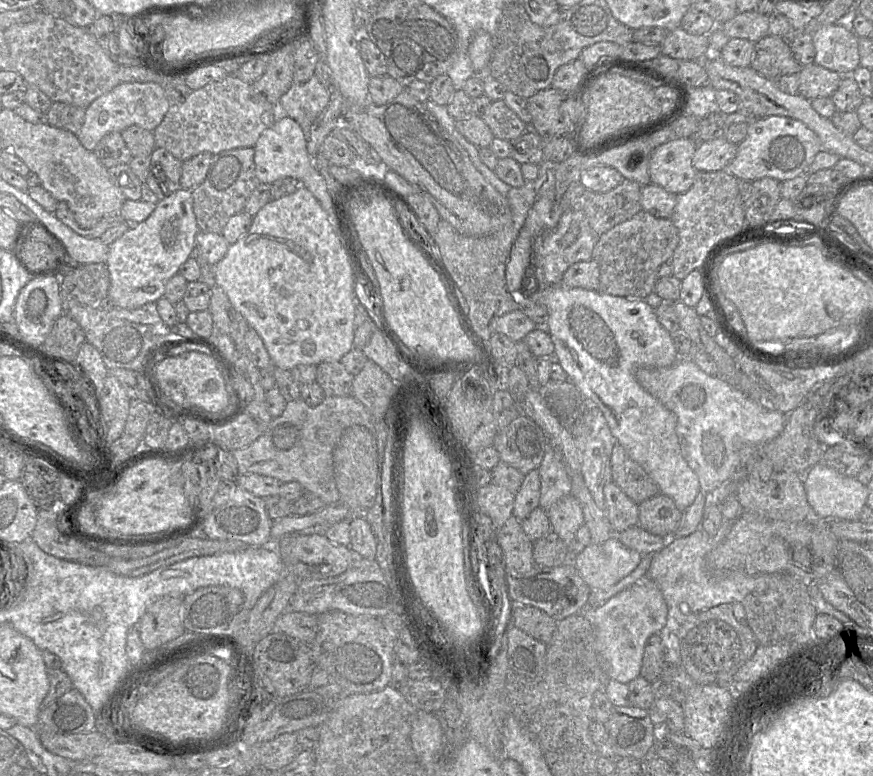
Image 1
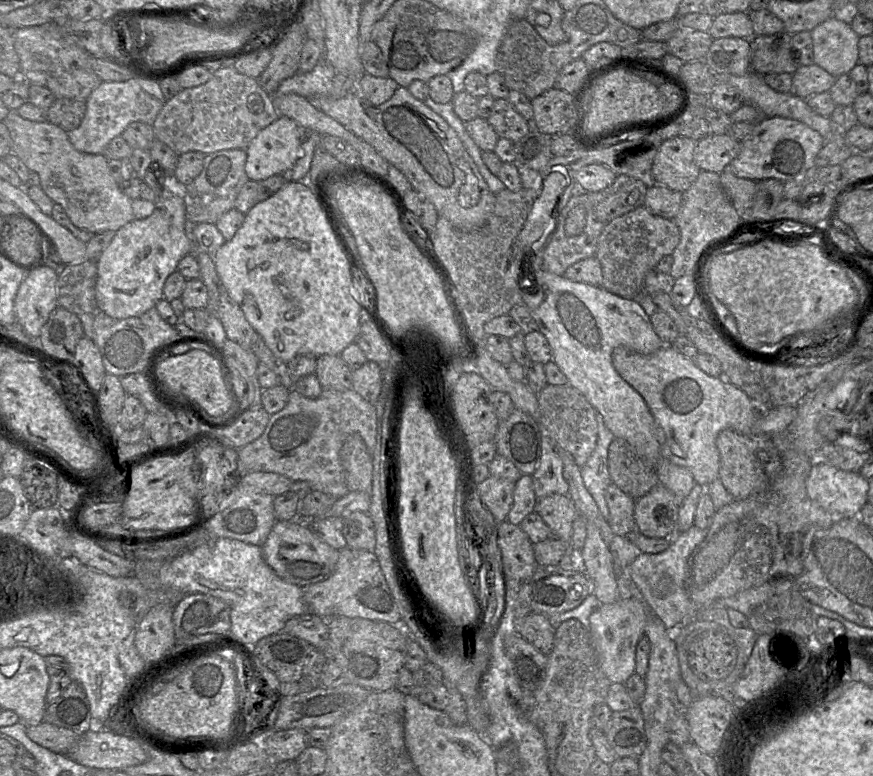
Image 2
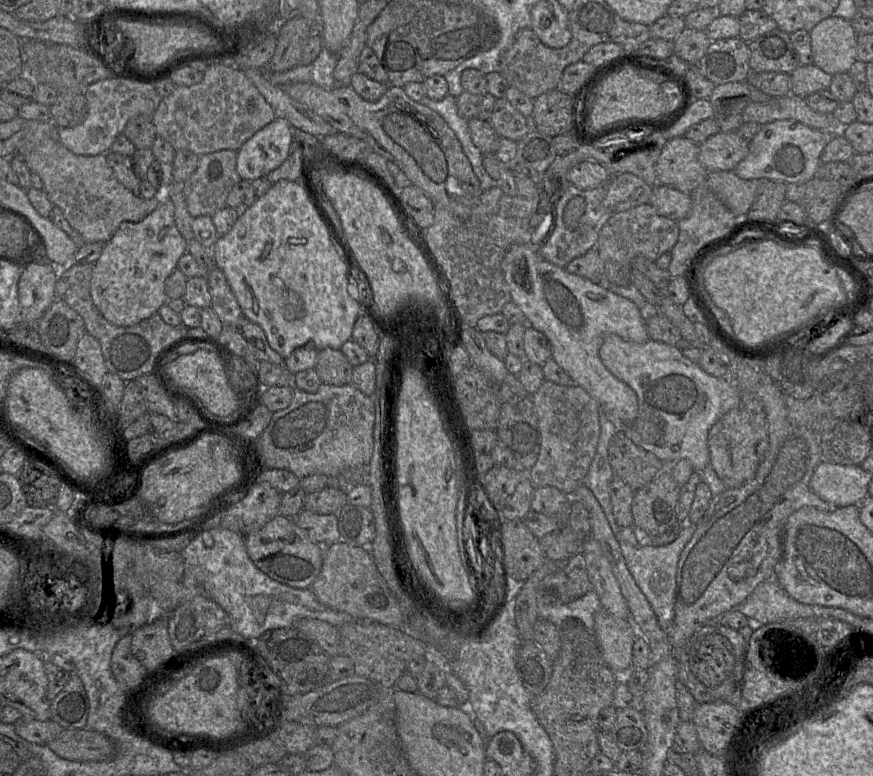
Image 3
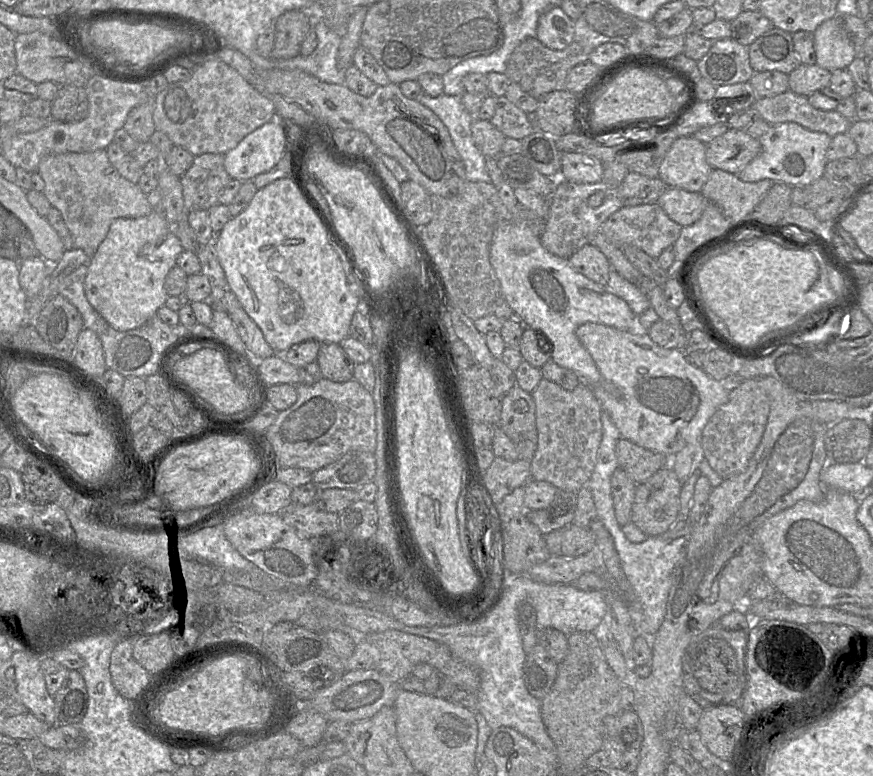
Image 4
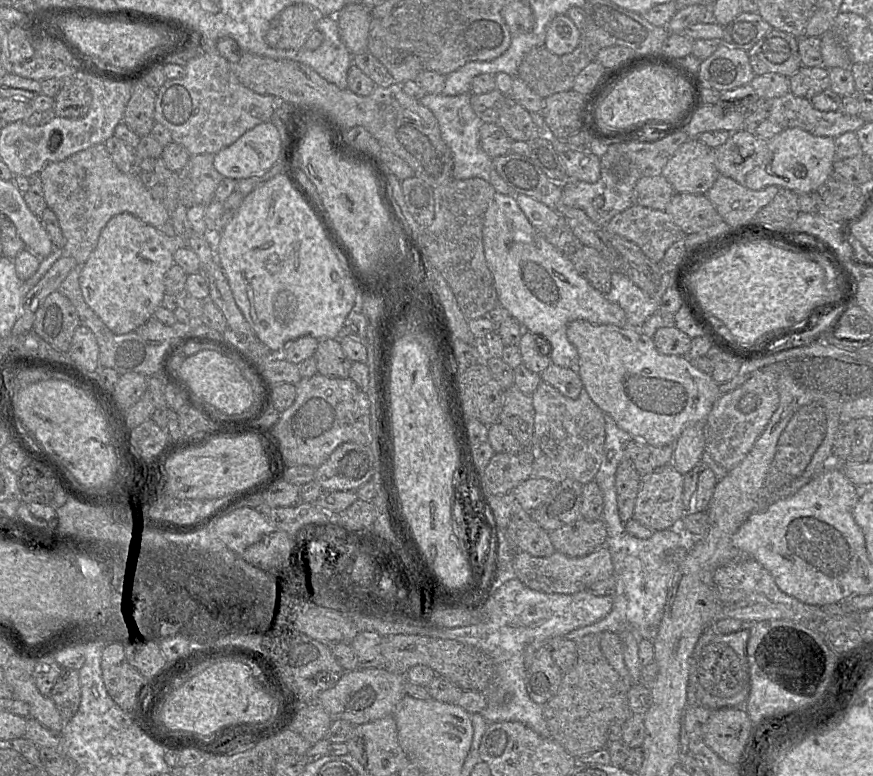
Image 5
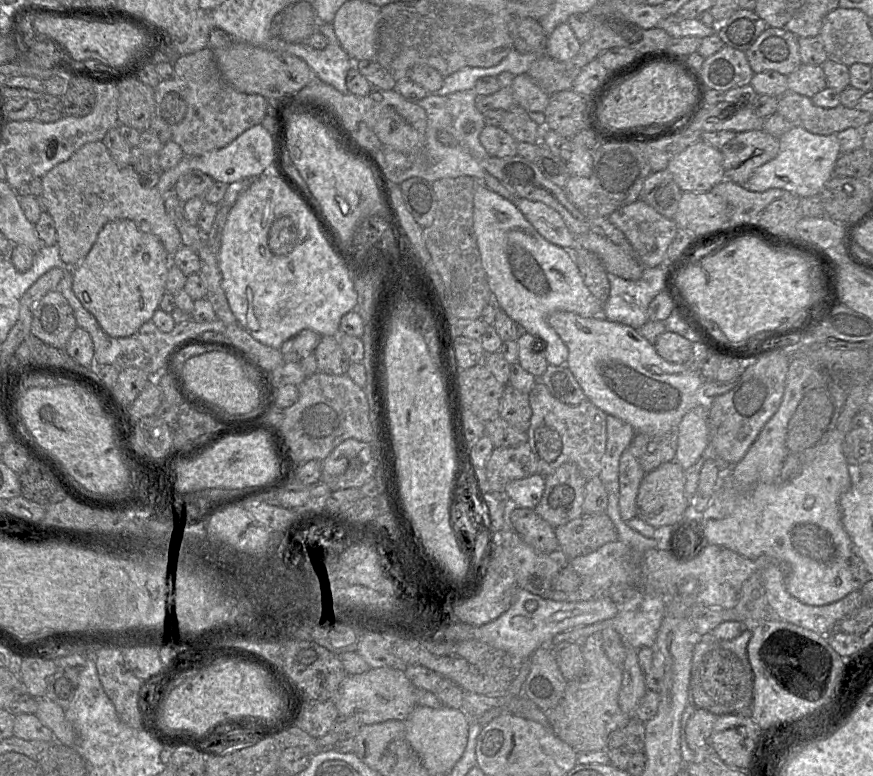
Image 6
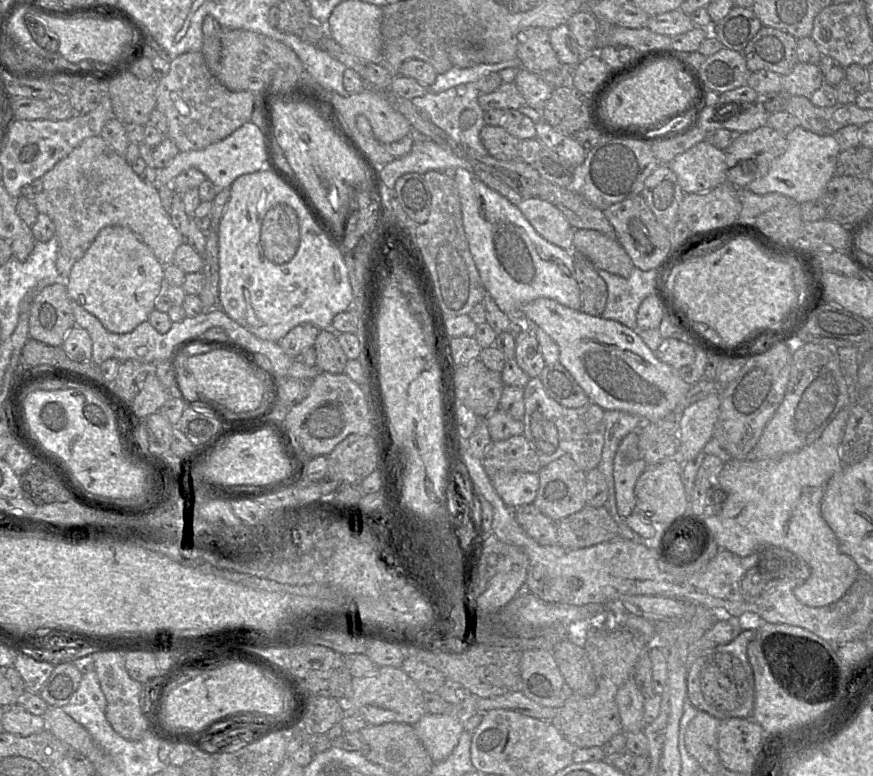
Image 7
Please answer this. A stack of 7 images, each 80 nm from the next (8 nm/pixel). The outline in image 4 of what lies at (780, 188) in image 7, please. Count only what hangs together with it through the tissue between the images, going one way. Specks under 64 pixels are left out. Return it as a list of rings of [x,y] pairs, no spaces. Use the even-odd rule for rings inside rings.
[[[785,122],[771,125],[769,130],[758,138],[761,151],[737,176],[743,182],[754,183],[769,179],[775,183],[784,183],[790,187],[809,187],[823,177],[827,164],[827,150],[831,137],[825,133],[810,131],[796,123]]]

